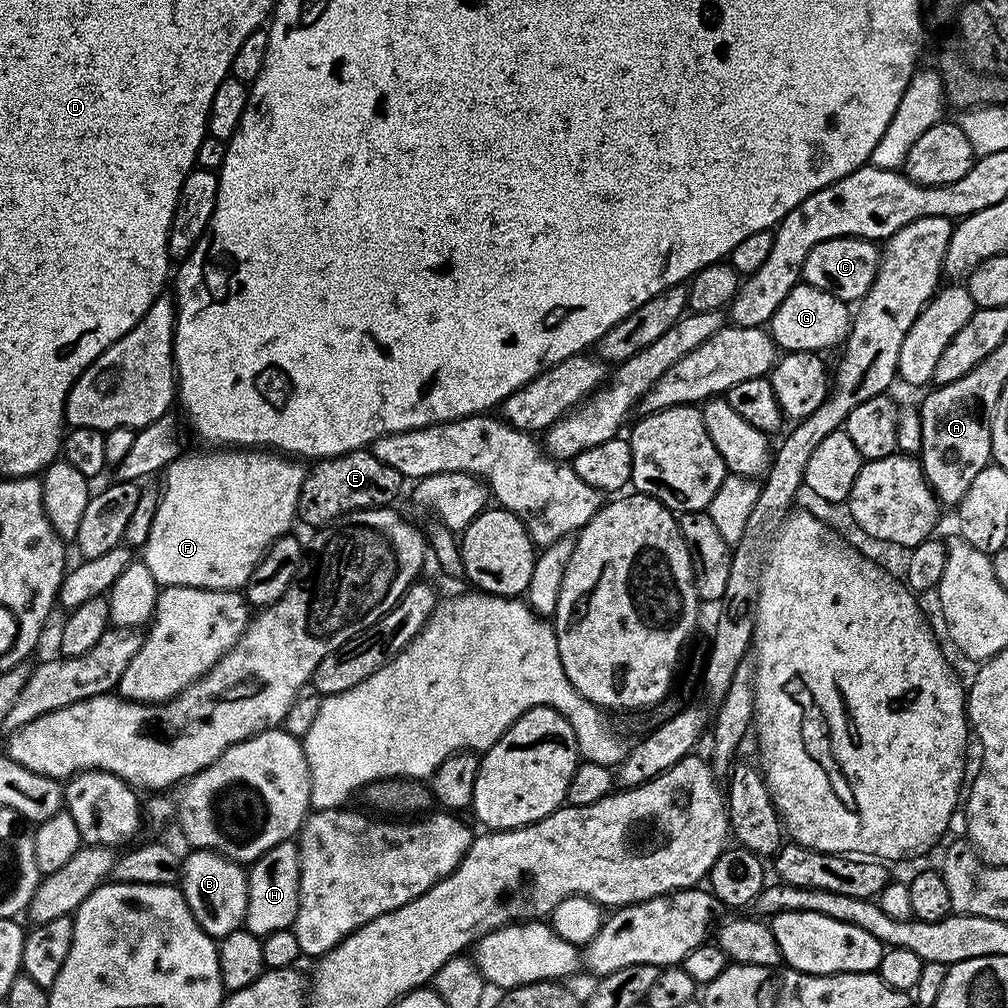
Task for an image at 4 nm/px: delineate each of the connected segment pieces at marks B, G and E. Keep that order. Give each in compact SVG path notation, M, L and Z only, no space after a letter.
M205 848L189 851L189 856L185 855L182 860L182 875L178 880L178 887L181 892L184 893L184 901L190 906L190 914L194 914L194 918L198 922L198 926L202 926L202 930L205 934L212 937L213 940L219 942L224 939L225 936L229 936L231 932L241 931L244 923L244 915L246 914L246 898L248 897L248 878L245 869L241 865L237 864L235 860L227 860L225 856L220 856L216 852L207 852Z
M806 283L795 284L786 294L782 306L772 316L770 335L776 342L777 349L789 352L818 352L824 348L843 345L847 341L852 327L853 313L848 312L849 305L839 300L834 294L823 292L820 288L812 288Z
M357 450L355 452L344 452L340 456L325 456L317 459L313 468L307 469L302 490L300 491L300 506L298 509L299 519L305 520L308 524L323 526L329 520L336 519L338 513L347 506L349 509L361 506L388 506L393 503L396 491L400 488L402 477L400 471L393 465L376 457L375 451Z

